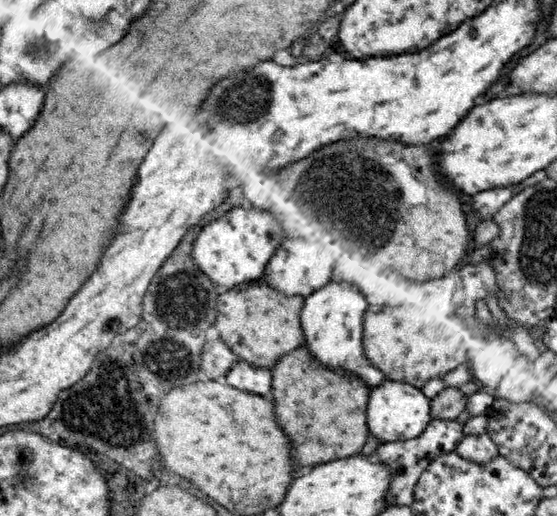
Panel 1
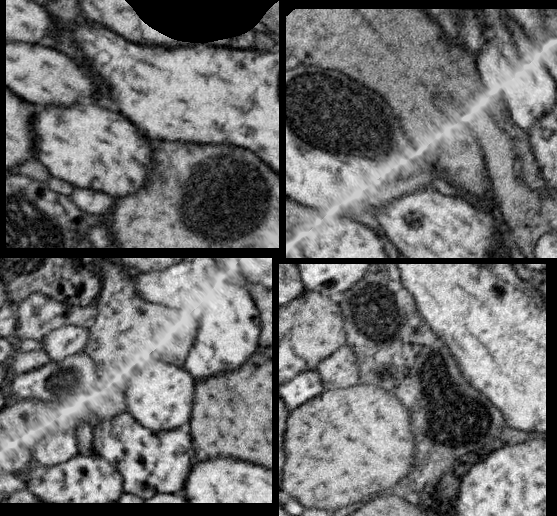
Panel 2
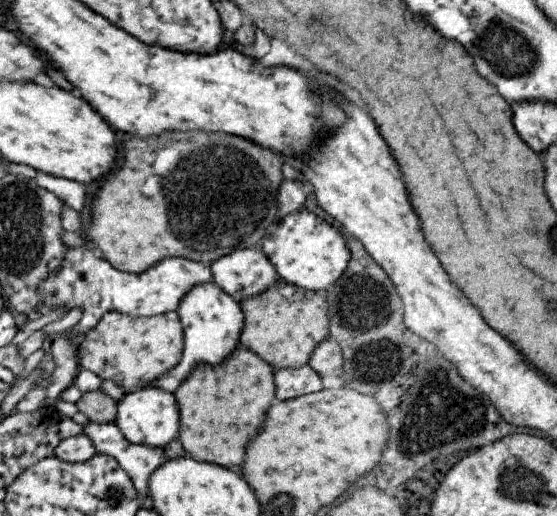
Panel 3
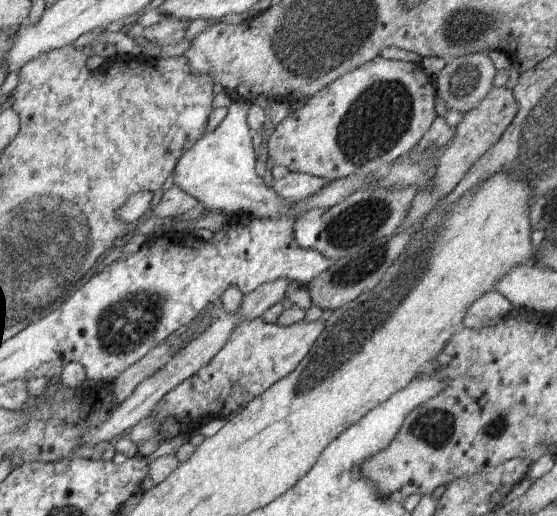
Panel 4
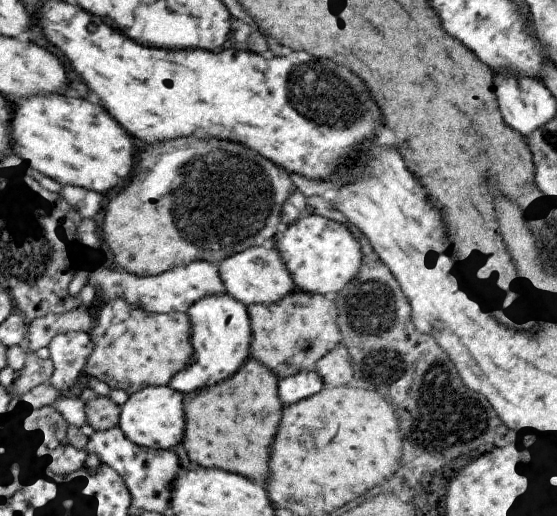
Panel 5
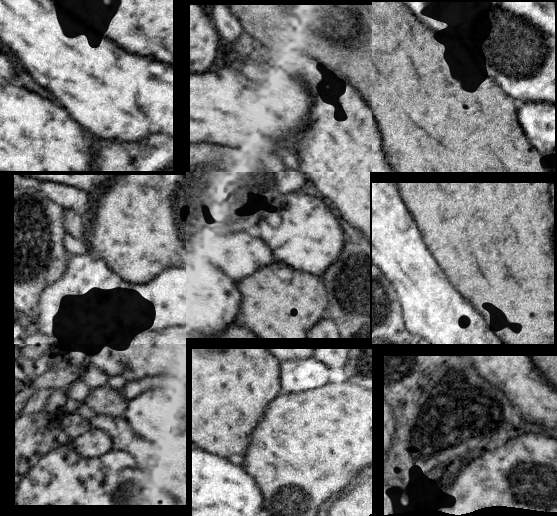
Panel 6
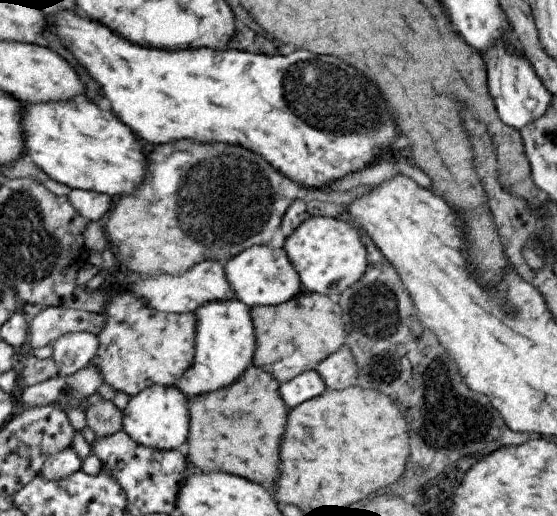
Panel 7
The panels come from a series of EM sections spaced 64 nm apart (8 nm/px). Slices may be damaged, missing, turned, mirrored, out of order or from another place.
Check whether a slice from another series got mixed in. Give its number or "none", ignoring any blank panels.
4

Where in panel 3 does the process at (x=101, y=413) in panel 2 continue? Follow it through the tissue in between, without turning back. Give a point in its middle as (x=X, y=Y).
(x=99, y=408)

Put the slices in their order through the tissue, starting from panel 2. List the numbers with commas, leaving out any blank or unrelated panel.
2, 7, 5, 1, 3, 6

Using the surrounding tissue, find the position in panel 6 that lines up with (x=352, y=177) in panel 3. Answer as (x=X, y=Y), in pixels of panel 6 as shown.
(x=359, y=171)

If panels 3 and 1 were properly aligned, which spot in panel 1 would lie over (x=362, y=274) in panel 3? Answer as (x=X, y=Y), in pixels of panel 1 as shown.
(x=186, y=268)

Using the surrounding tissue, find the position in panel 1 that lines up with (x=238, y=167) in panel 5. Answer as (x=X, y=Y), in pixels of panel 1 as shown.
(x=326, y=173)

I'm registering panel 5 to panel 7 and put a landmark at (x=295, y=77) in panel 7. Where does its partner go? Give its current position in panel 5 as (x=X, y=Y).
(x=295, y=77)

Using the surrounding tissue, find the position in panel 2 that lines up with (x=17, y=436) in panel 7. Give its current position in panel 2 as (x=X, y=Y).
(x=5, y=431)

